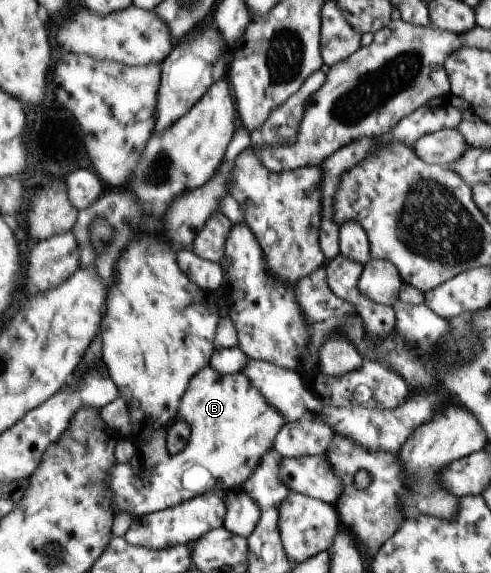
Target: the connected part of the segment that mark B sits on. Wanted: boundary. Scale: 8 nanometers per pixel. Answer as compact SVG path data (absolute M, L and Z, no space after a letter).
M205 366L197 371L188 381L187 387L179 401L177 419L186 421L191 428L185 449L177 455L168 455L165 449L165 431L159 432L159 437L151 441L142 450L125 463L115 463L107 471L107 489L111 491L111 511L114 515L127 513L129 517L140 517L168 507L173 507L182 501L199 496L208 491L237 489L245 479L249 479L251 471L259 465L261 457L271 451L273 442L280 426L285 419L280 417L277 409L273 409L263 399L263 395L249 385L249 379L241 372L229 375L219 375L215 369Z

